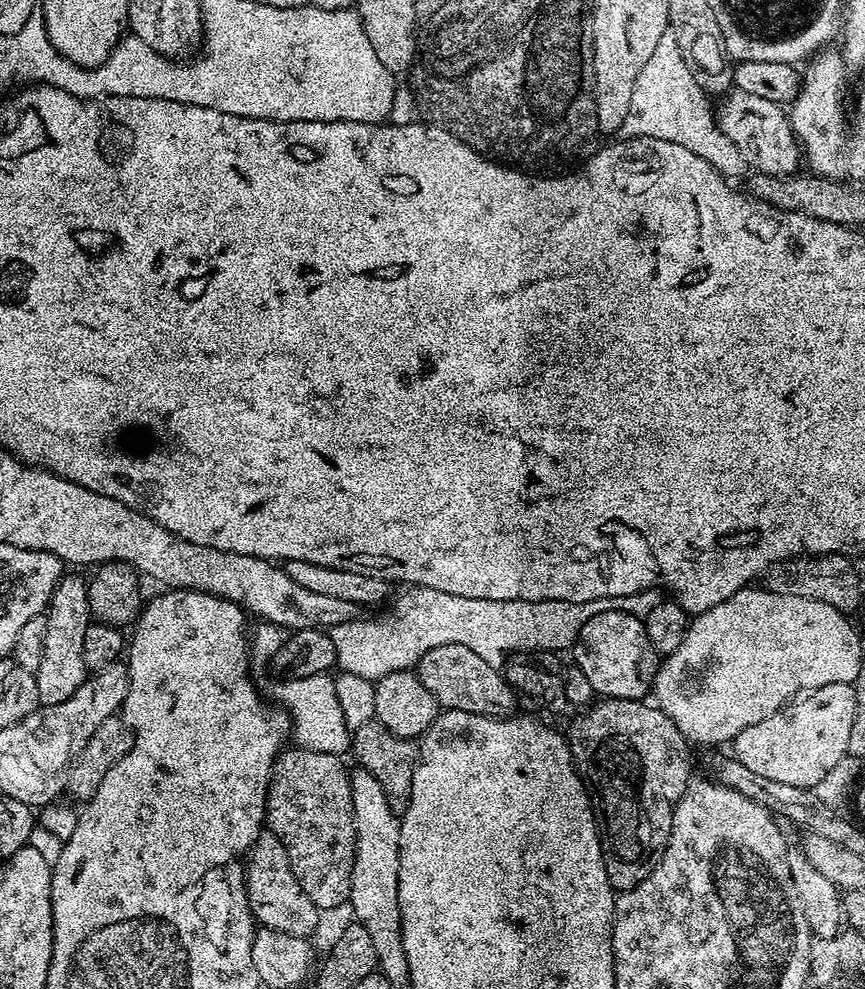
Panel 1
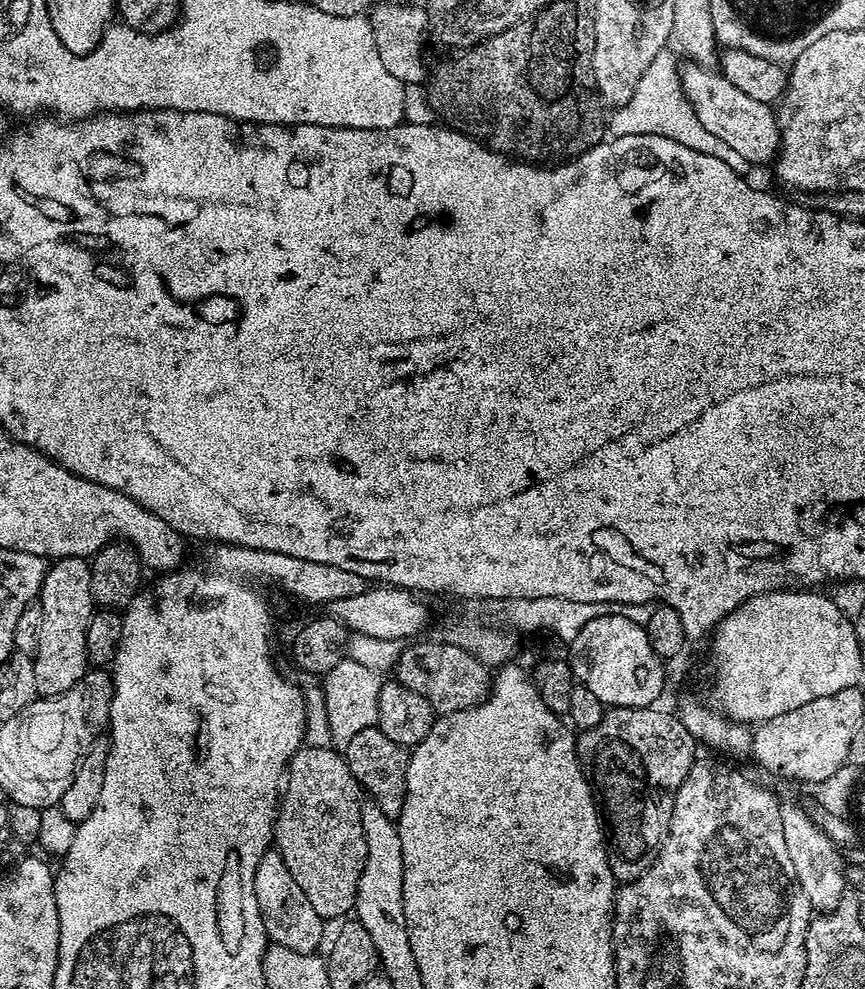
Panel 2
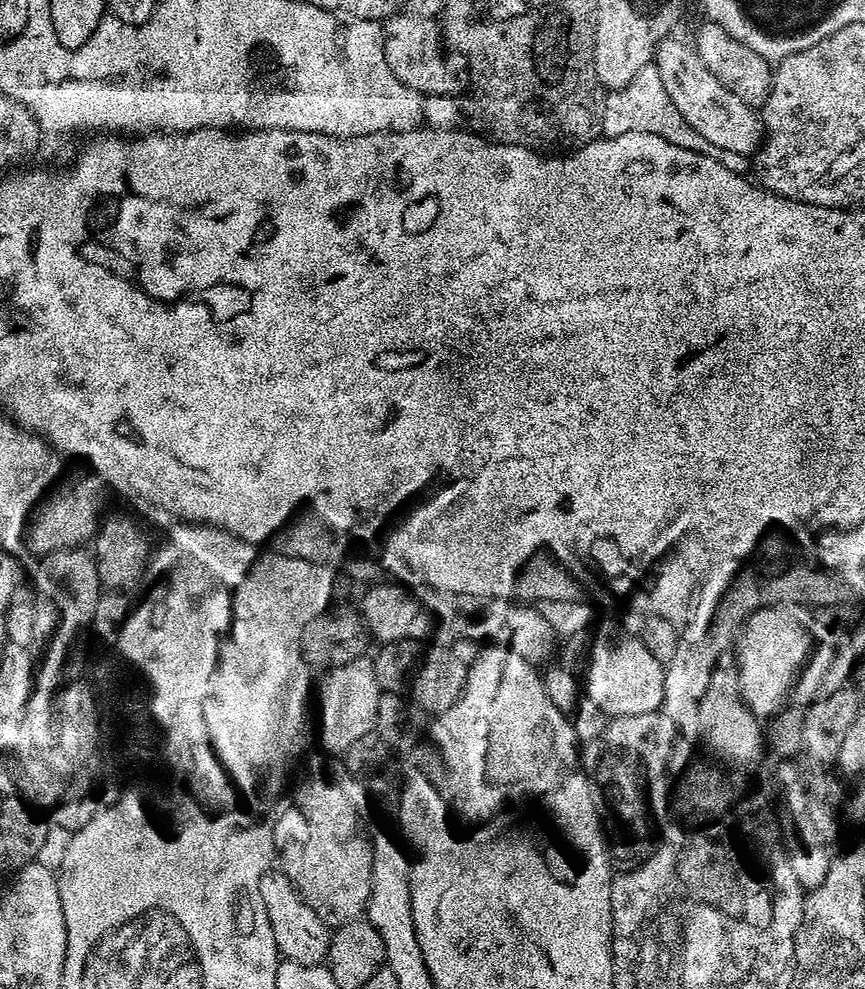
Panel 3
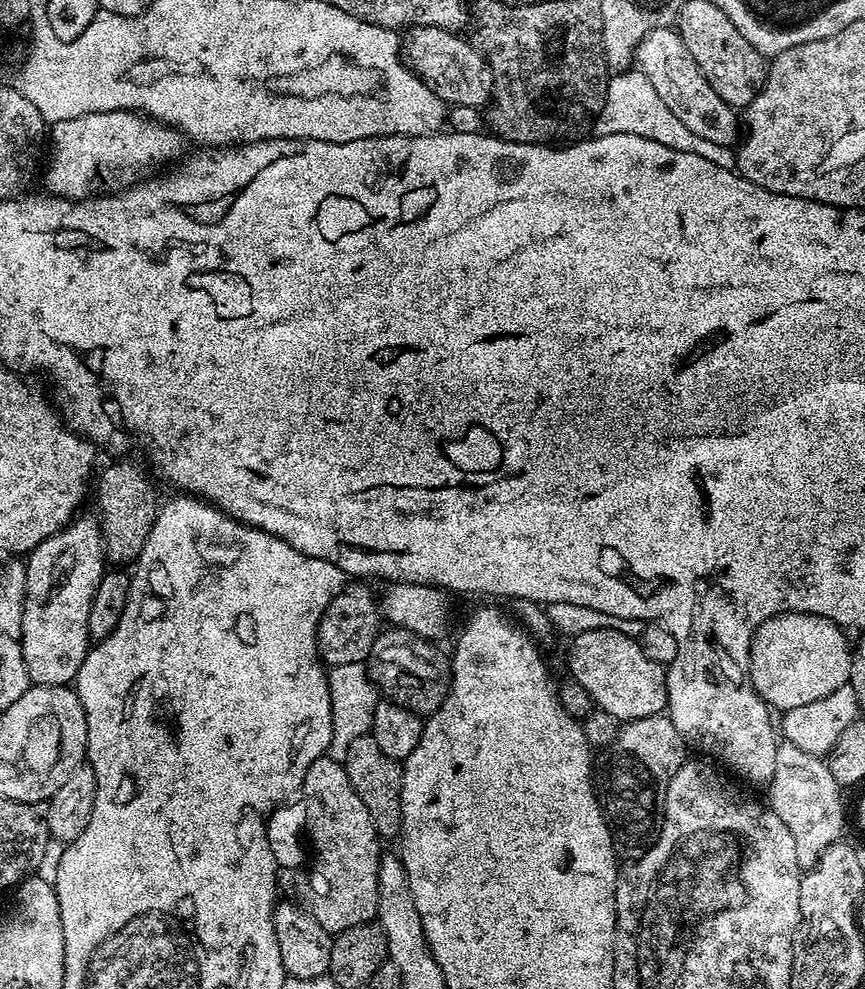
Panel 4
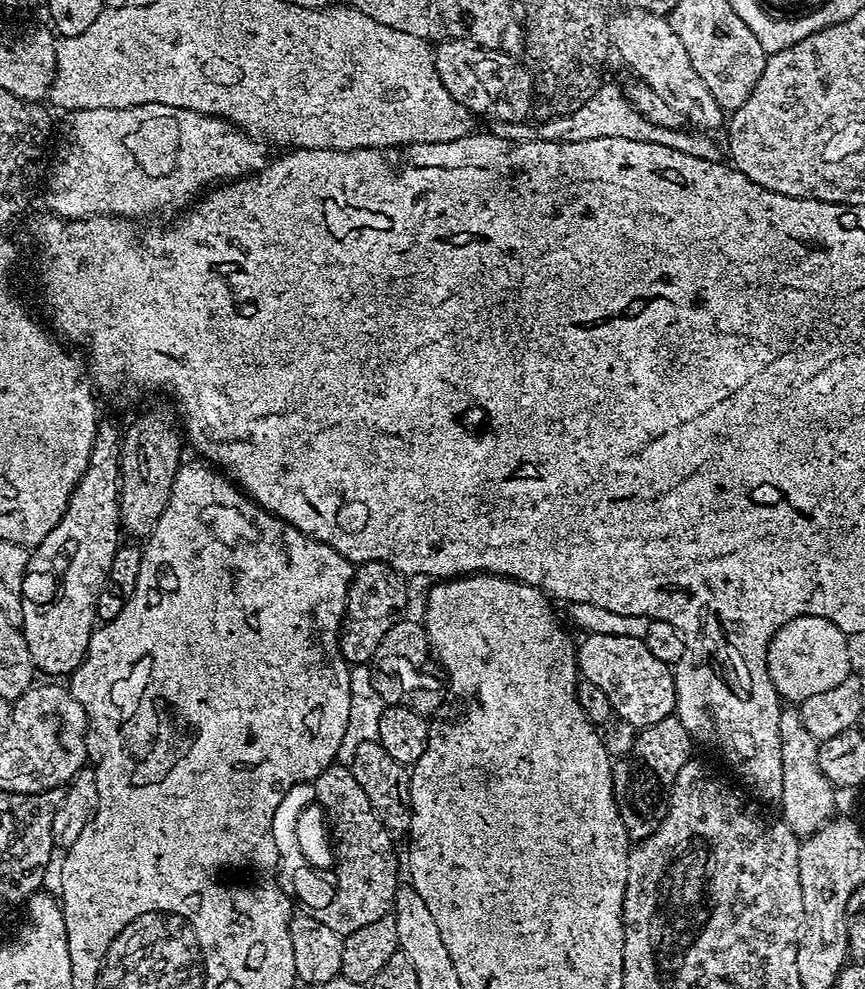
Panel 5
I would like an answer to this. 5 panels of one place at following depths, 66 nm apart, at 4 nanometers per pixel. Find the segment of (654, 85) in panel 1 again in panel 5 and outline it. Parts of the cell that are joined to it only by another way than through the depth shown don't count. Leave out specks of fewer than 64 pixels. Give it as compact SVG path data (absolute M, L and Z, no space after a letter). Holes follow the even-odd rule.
M601 83L596 93L586 102L575 105L564 116L556 116L541 126L539 139L555 140L557 142L582 142L590 138L630 138L634 142L654 142L658 146L670 146L670 150L682 150L682 154L690 154L703 160L720 160L722 152L716 149L713 137L708 134L697 134L683 127L667 128L650 122L636 111L627 95L616 84ZM569 115L569 116L568 116ZM696 135L696 136L695 136Z

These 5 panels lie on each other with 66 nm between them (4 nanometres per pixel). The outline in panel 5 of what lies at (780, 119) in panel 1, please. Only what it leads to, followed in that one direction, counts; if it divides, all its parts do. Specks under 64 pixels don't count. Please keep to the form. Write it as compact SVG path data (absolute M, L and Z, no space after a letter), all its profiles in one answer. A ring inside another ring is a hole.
M642 10L629 11L629 16L621 20L611 21L610 44L630 67L636 71L635 75L650 86L670 110L674 110L685 121L688 120L693 129L704 134L715 133L715 128L725 123L726 113L714 102L710 90L698 78L694 66L690 66L690 58L685 54L678 34L668 25L663 15L649 13Z

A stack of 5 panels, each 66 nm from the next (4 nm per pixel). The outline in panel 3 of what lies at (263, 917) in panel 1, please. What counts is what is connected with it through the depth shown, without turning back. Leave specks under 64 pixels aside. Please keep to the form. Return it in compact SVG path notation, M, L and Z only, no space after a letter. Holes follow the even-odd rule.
M270 870L260 880L262 906L266 906L266 918L270 918L270 930L274 930L274 942L281 957L300 962L302 966L324 964L328 959L330 929L310 910L308 903L300 897L290 878L282 870Z

